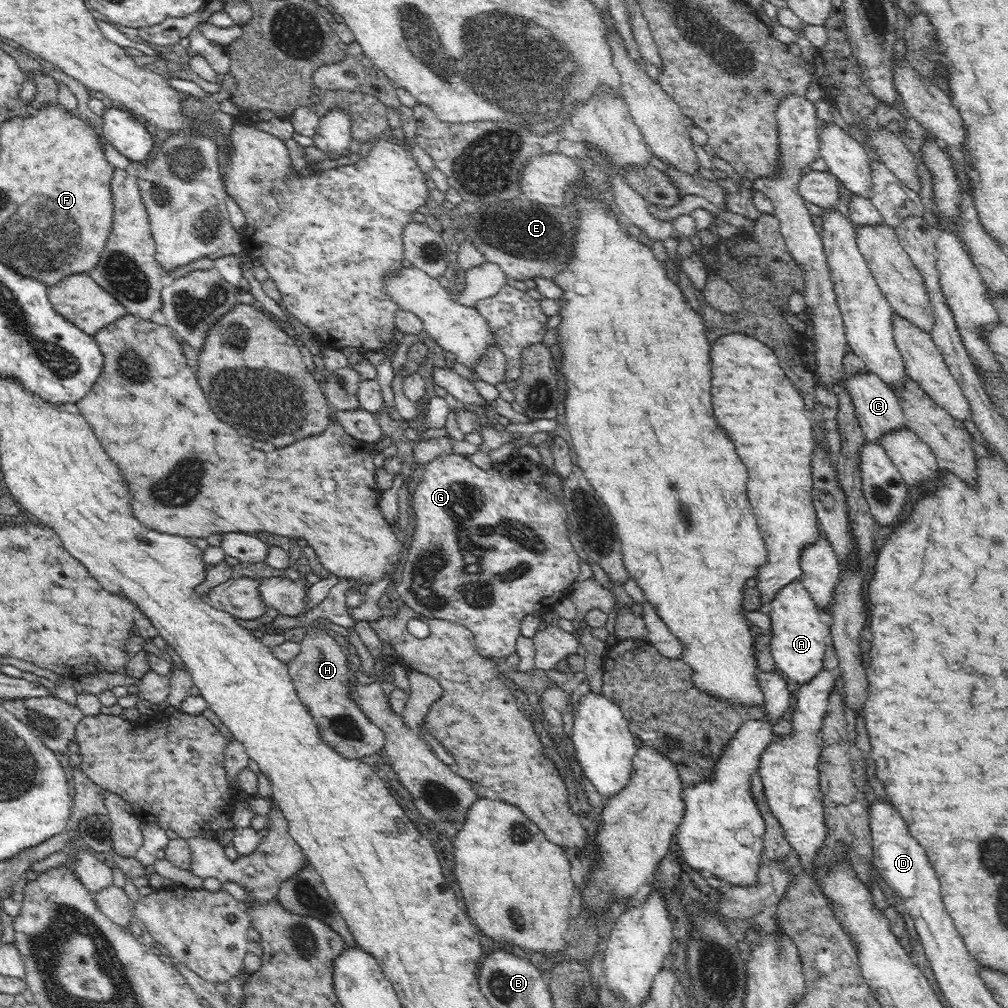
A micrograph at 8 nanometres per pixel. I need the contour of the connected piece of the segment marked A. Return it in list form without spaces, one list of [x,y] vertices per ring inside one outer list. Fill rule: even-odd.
[[[798,580],[783,586],[766,611],[771,620],[770,648],[776,666],[800,684],[818,676],[819,671],[822,671],[826,648],[832,645],[830,627],[820,619],[820,611],[810,593]]]

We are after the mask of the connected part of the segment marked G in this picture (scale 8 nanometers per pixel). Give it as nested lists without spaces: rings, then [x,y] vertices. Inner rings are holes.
[[[444,455],[435,458],[420,472],[412,488],[413,513],[416,514],[416,530],[412,535],[412,544],[408,550],[408,560],[400,567],[401,576],[395,590],[400,594],[401,603],[405,603],[416,613],[428,618],[450,620],[466,626],[475,636],[478,652],[486,658],[508,658],[516,654],[516,642],[521,632],[521,623],[530,615],[544,615],[560,603],[569,594],[569,588],[578,578],[581,565],[581,552],[571,536],[565,505],[552,499],[552,493],[539,484],[547,468],[534,462],[534,458],[506,458],[506,462],[494,462],[492,467],[476,466],[469,458],[462,455]]]

